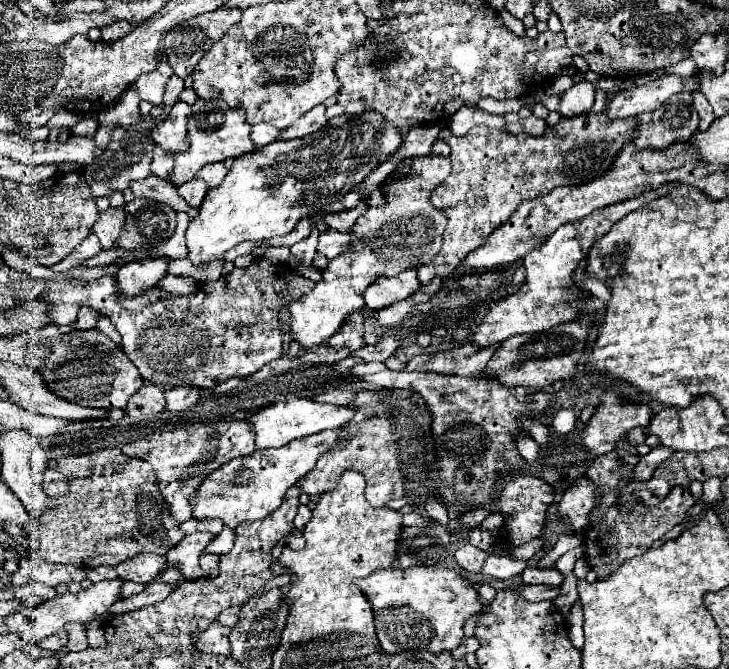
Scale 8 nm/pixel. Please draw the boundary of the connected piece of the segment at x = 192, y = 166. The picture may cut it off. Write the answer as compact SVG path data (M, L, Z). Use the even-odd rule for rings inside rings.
M197 100L193 104L193 114L189 120L189 138L191 138L191 148L183 154L171 154L175 160L175 172L173 172L173 184L179 186L207 166L215 162L223 162L227 158L239 158L247 152L255 150L255 144L251 140L251 126L247 124L245 112L231 110L225 100Z

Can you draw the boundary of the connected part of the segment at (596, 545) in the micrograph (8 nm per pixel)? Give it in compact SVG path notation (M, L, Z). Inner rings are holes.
M673 488L671 494L667 496L667 500L661 502L661 506L645 508L643 504L637 504L631 514L619 516L619 508L613 504L609 508L609 512L605 514L605 518L599 518L597 510L593 510L589 514L589 520L591 520L591 528L595 528L595 530L585 530L585 546L587 546L587 556L589 556L589 568L597 574L599 580L607 578L625 560L647 552L655 540L659 540L663 534L667 534L673 526L677 526L685 518L687 510L693 504L695 504L695 500L693 500L689 490Z

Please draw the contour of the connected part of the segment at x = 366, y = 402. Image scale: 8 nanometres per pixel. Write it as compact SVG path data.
M359 394L357 400L351 404L353 408L357 408L355 418L341 426L343 428L343 442L341 448L329 450L318 459L315 467L311 472L307 473L299 482L299 486L303 493L307 495L321 495L331 488L337 486L343 470L351 468L357 470L365 476L367 480L367 490L365 490L365 498L371 506L379 508L385 506L387 502L395 500L395 498L403 498L403 480L401 480L401 472L399 472L399 460L397 460L397 446L395 446L395 438L393 438L393 428L387 422L387 412L383 408L383 404L379 400L383 400L383 396L389 394Z

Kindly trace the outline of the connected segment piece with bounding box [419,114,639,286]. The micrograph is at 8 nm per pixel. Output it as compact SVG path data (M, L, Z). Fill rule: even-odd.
M583 114L561 118L555 126L547 126L543 136L511 134L501 128L477 126L467 136L457 138L449 128L443 128L443 138L451 148L453 172L431 194L431 202L441 208L449 222L443 234L441 252L433 262L419 268L421 284L441 274L441 268L457 268L469 252L483 246L495 228L503 226L523 200L537 198L557 186L579 186L599 178L617 158L625 144L639 128L637 118L607 120L603 114Z

